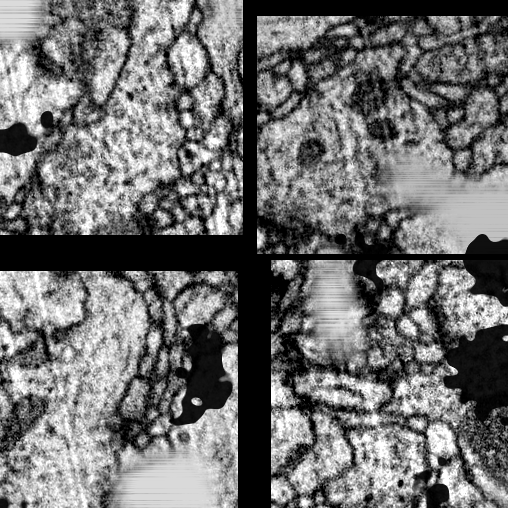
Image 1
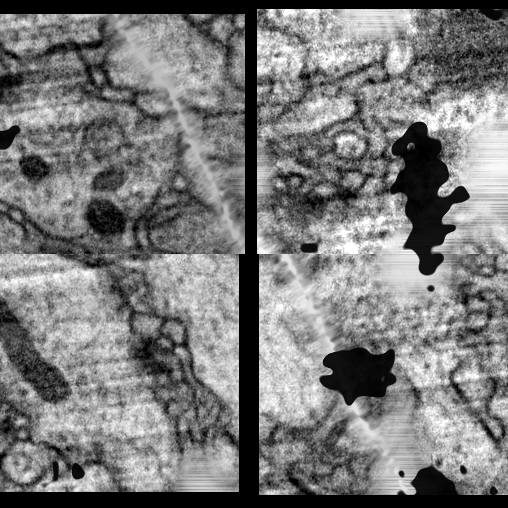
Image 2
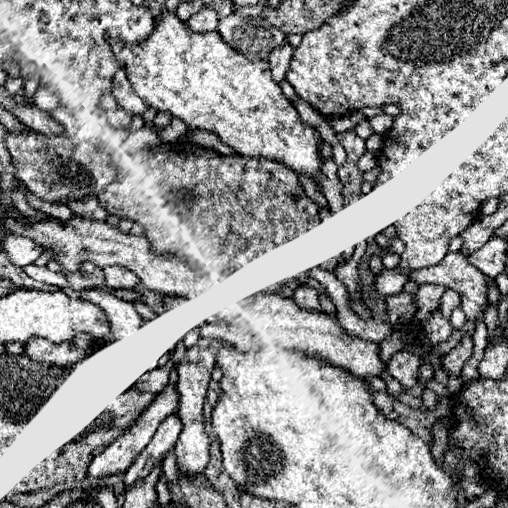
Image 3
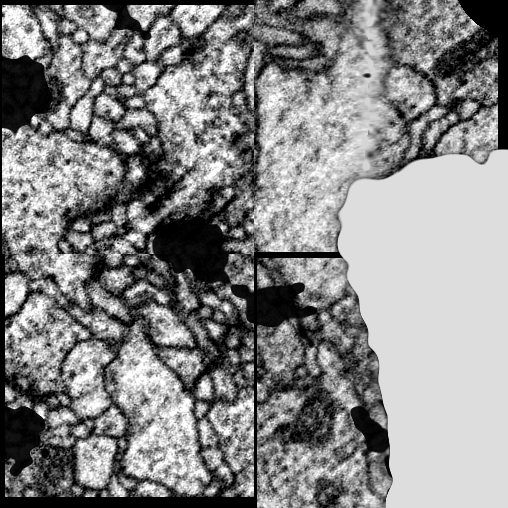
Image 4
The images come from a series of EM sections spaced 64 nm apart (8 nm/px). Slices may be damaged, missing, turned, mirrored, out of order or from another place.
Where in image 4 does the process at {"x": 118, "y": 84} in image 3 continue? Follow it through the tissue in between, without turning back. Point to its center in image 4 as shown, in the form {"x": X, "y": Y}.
{"x": 209, "y": 437}

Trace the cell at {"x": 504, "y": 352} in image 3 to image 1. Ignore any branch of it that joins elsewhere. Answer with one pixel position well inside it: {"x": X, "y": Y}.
{"x": 188, "y": 58}

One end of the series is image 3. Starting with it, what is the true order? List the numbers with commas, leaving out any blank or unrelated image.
3, 4, 1, 2

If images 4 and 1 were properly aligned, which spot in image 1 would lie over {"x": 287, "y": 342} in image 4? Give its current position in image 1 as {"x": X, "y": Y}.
{"x": 437, "y": 58}

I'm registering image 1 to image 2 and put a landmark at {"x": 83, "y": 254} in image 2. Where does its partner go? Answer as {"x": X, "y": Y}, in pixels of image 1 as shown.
{"x": 350, "y": 28}

